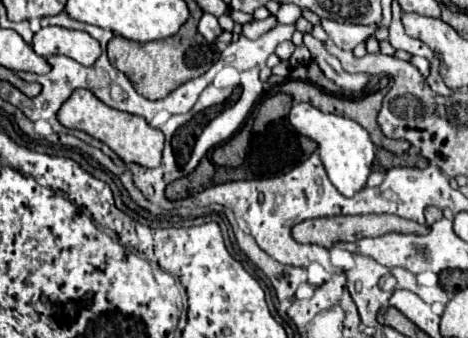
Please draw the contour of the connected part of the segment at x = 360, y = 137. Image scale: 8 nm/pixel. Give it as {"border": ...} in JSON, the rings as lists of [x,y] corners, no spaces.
{"border":[[[299,102],[291,108],[289,122],[299,134],[319,144],[319,156],[327,170],[327,176],[343,196],[353,196],[365,186],[375,158],[375,146],[363,126],[343,116],[323,114],[321,110],[317,110],[313,104],[307,104],[307,102]]]}

